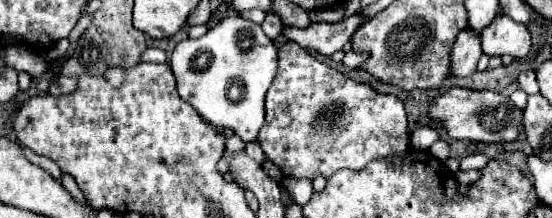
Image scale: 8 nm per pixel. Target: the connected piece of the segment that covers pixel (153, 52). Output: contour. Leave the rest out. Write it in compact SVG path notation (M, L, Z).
M149 47L143 51L141 55L141 63L167 63L167 55L163 49L157 47Z

